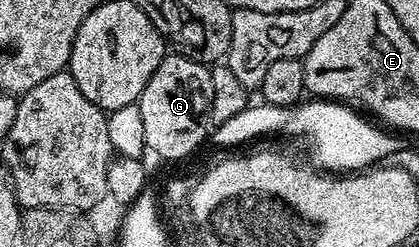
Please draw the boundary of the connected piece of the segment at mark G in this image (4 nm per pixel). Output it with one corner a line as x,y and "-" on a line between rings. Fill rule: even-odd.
166,55
155,67
155,75
143,87
136,105
143,114
147,134
147,150
158,153
165,161
181,161
189,157
210,136
211,75
210,66
184,55

